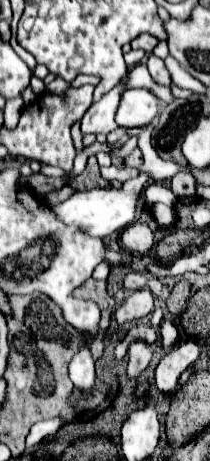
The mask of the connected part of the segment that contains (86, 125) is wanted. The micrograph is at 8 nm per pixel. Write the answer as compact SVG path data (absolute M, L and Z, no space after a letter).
M117 84L109 94L105 94L99 102L95 102L85 116L81 118L81 134L109 134L123 131L131 136L139 135L143 128L120 128L115 122L115 112L119 106L123 86Z

